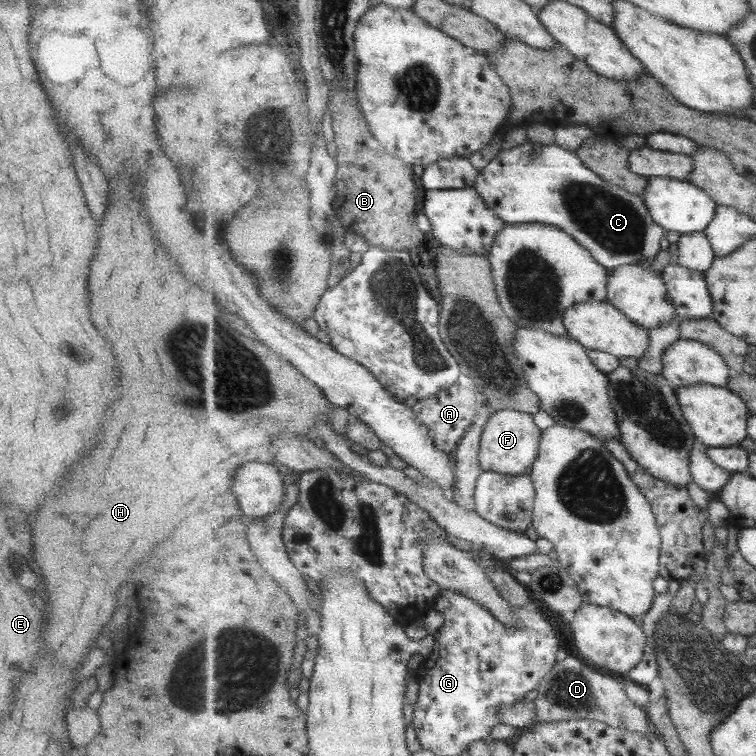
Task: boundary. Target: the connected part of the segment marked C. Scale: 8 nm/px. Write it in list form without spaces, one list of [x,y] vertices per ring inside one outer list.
[[[525,140],[523,144],[499,152],[479,171],[472,187],[485,199],[489,210],[498,214],[506,224],[545,223],[556,226],[571,234],[581,246],[591,251],[597,262],[609,270],[652,261],[661,252],[661,242],[668,232],[653,220],[643,197],[608,183],[596,171],[585,166],[579,155],[557,144],[543,145]]]

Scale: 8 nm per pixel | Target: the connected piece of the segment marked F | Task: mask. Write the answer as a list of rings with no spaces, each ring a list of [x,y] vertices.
[[[519,410],[495,411],[489,418],[480,440],[480,463],[485,471],[513,476],[530,475],[540,453],[544,430],[533,422],[533,416]]]

